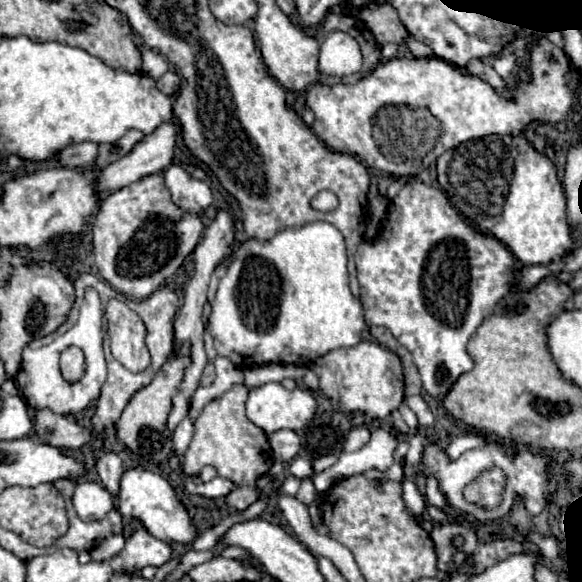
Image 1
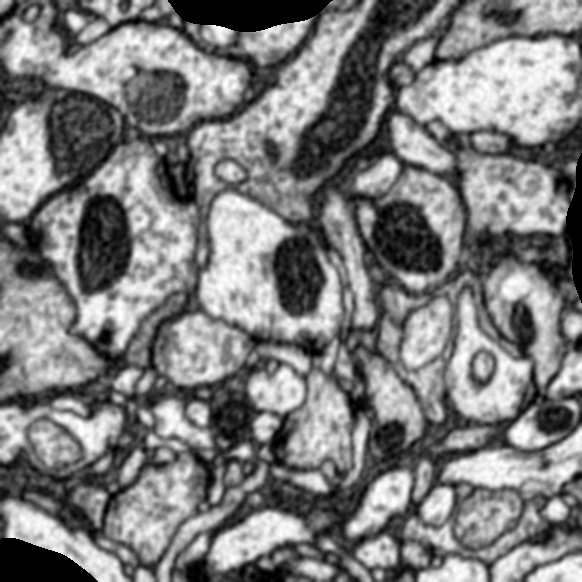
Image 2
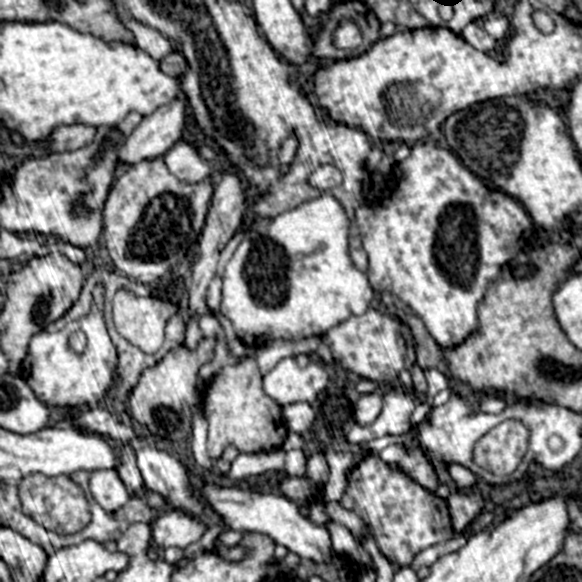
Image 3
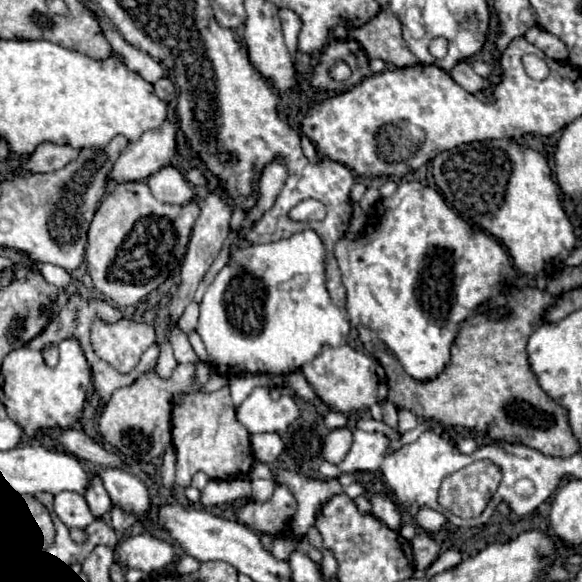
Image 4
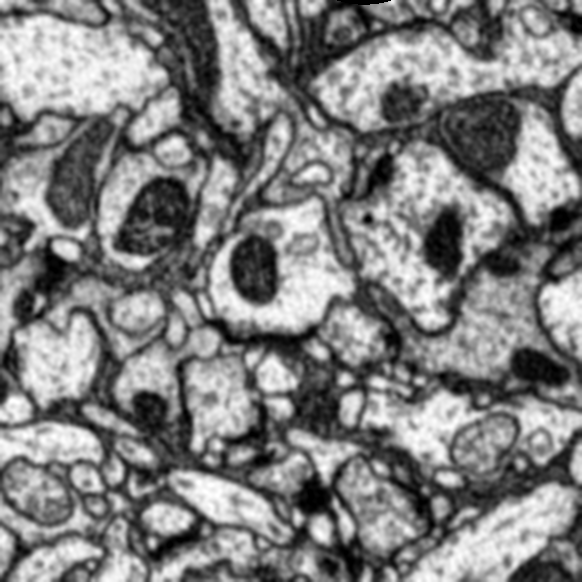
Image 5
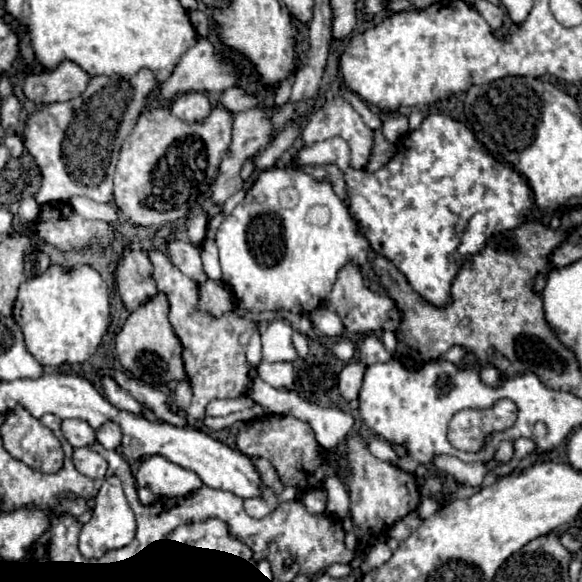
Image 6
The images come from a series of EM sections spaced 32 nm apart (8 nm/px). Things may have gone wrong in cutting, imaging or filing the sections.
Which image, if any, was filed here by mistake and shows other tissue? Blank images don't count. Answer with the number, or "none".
none

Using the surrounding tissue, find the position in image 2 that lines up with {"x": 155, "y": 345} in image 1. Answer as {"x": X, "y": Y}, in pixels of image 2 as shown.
{"x": 397, "y": 339}

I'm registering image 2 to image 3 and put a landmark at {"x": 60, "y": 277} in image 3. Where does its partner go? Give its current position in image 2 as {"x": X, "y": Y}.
{"x": 506, "y": 289}

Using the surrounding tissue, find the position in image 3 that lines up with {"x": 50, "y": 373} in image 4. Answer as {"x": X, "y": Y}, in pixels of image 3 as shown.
{"x": 76, "y": 354}

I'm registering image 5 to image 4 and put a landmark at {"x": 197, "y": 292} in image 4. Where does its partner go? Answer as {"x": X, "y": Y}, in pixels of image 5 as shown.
{"x": 205, "y": 258}

